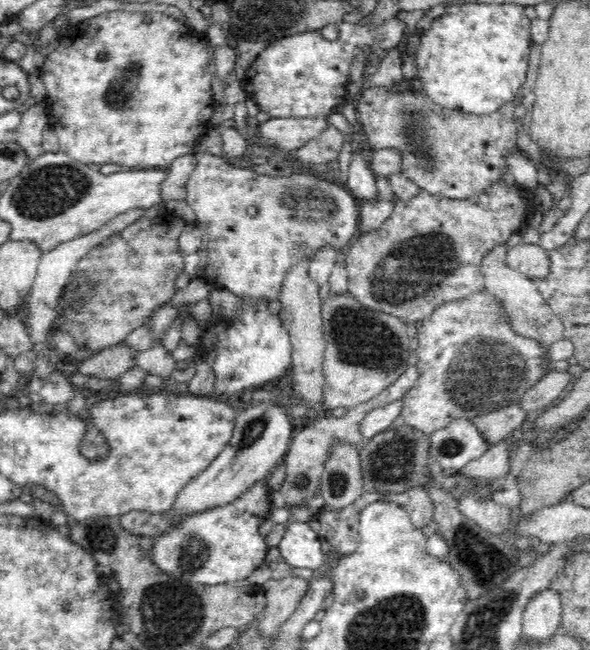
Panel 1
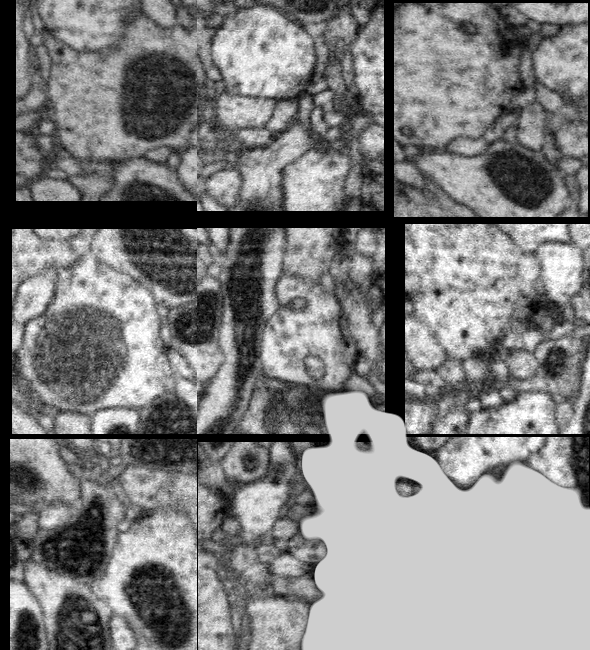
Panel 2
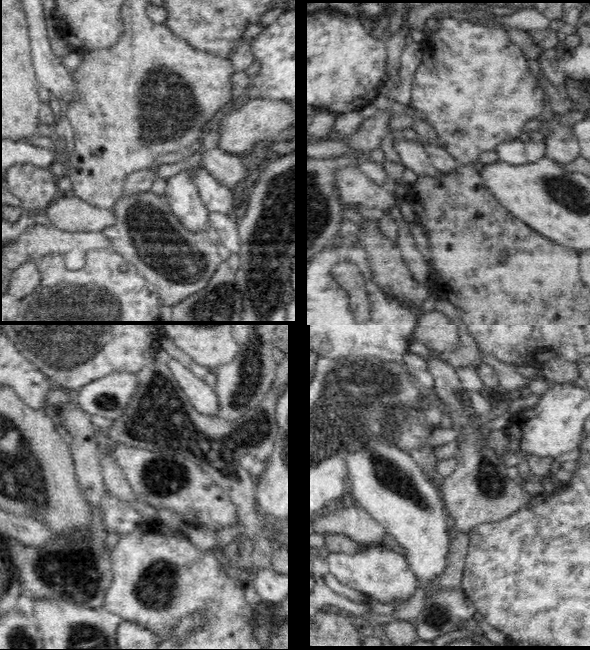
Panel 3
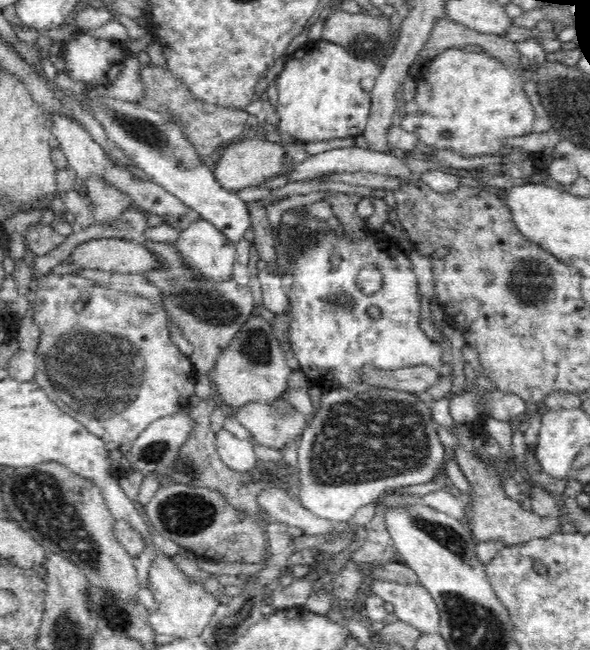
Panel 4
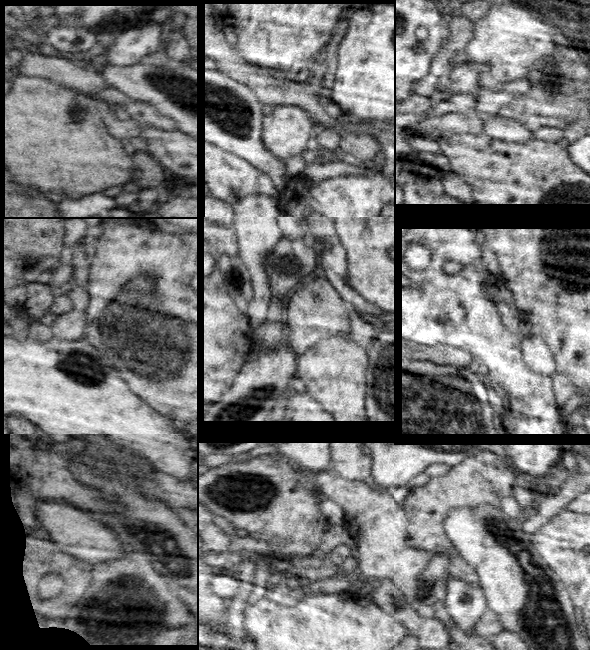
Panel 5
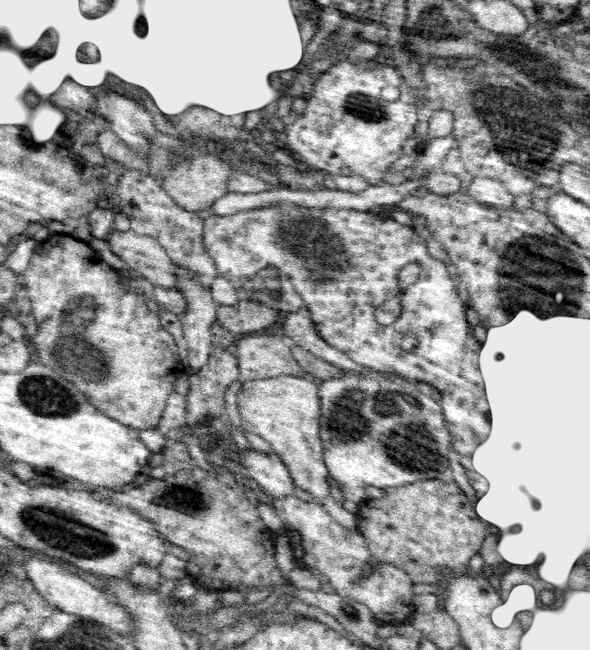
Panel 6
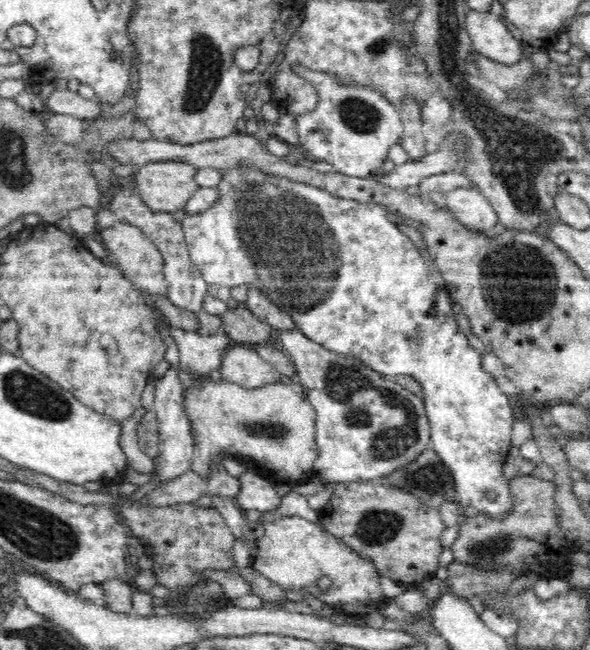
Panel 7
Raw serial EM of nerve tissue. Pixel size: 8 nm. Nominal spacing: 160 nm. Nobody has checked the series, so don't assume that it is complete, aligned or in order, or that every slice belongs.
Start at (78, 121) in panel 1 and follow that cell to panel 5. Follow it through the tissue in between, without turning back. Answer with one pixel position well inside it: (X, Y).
(509, 39)

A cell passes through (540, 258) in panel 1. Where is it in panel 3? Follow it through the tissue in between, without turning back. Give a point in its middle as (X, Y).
(73, 215)

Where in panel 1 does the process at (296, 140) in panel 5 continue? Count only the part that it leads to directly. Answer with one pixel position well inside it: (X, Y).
(290, 133)

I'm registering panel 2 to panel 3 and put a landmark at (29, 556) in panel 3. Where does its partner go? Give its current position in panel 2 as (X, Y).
(36, 552)

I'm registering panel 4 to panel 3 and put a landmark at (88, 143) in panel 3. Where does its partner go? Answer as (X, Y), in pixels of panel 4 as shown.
(98, 184)

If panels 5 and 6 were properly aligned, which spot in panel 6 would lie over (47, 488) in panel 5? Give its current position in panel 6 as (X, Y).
(9, 522)

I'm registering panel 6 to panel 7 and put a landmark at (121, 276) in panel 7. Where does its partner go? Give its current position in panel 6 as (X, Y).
(137, 282)

